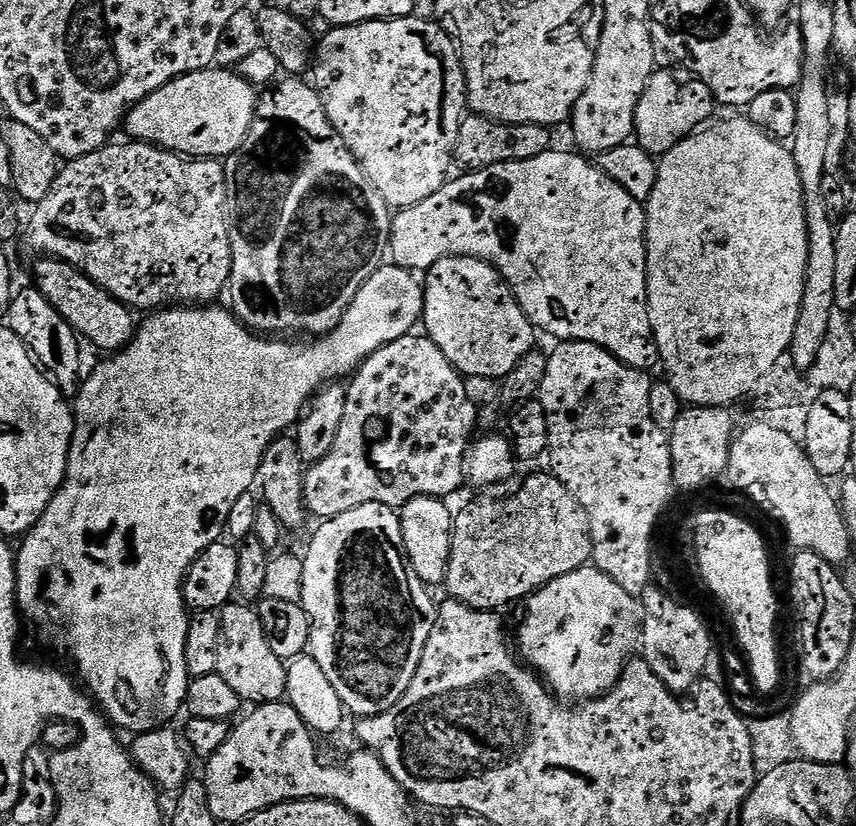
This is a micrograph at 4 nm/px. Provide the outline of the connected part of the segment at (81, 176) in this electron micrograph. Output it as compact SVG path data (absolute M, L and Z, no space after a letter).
M109 142L104 147L94 150L90 154L80 156L76 160L67 161L61 167L60 174L56 178L56 185L51 188L46 194L46 198L42 198L35 205L36 208L32 212L32 217L28 220L28 233L24 236L24 244L32 252L44 252L45 257L48 258L65 258L67 261L71 261L79 267L83 268L84 271L91 277L92 280L98 282L103 288L107 289L108 293L114 298L118 298L127 304L129 308L133 310L139 310L139 308L148 308L147 310L160 310L165 306L184 306L189 302L212 302L219 292L223 293L228 286L228 279L232 277L232 238L234 235L233 229L228 229L228 212L230 216L230 180L224 177L224 168L219 159L216 158L189 158L180 155L179 152L170 152L167 148L159 148L157 144L145 144L143 142L127 142L128 144L116 144L117 142Z

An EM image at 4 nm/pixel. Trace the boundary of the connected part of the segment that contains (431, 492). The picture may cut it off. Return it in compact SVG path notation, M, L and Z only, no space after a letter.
M409 334L382 346L377 352L367 356L364 363L356 369L351 377L350 383L347 385L346 414L342 418L342 426L338 428L338 438L334 438L334 446L330 446L327 454L320 461L313 463L304 473L303 503L306 505L307 511L310 510L314 515L320 516L321 521L334 518L346 510L354 510L354 506L363 504L403 506L409 500L413 500L415 496L448 498L451 492L456 492L463 486L464 480L466 484L470 449L474 443L474 437L477 435L476 413L478 413L478 407L470 400L466 392L465 377L461 375L456 365L446 358L444 351L426 334L416 335Z

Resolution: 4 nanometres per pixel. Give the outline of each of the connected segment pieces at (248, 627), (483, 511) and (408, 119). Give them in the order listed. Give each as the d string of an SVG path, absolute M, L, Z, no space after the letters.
M229 602L219 609L220 634L217 662L221 676L234 686L241 701L276 702L284 692L284 664L285 661L277 656L270 646L264 633L264 623L259 611L248 604Z
M551 471L536 472L524 480L517 492L505 496L480 496L454 516L452 557L448 559L446 581L452 588L477 596L488 606L523 601L537 589L549 584L570 570L585 567L593 559L590 518L578 498Z
M420 14L393 16L386 20L367 20L361 24L342 24L329 27L327 30L329 32L321 40L319 38L318 47L314 52L314 70L316 68L317 78L324 83L322 99L324 109L328 112L328 120L347 140L348 147L364 167L364 173L368 175L369 182L379 190L389 206L399 210L422 202L422 198L430 198L430 194L434 194L444 185L449 175L448 167L454 164L456 143L460 137L460 126L465 119L464 112L466 113L468 103L468 81L464 79L464 68L453 37L449 33L448 37L434 21L423 20Z

